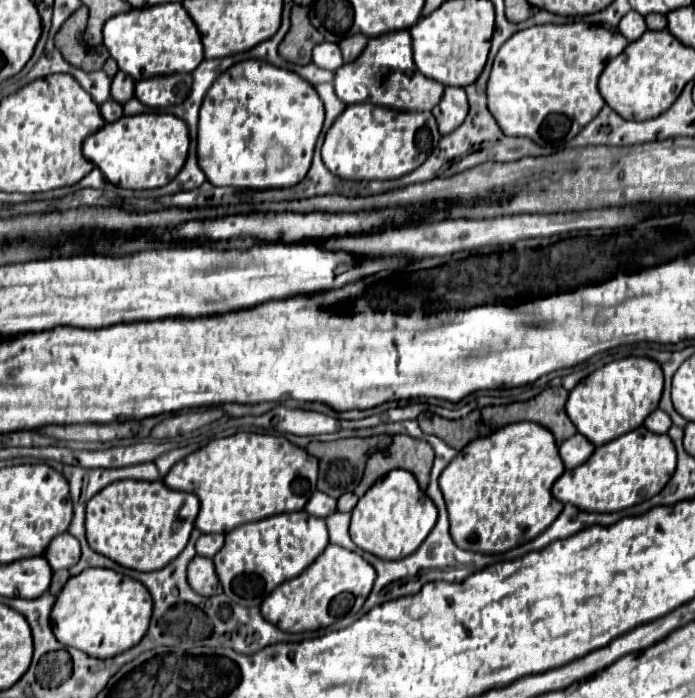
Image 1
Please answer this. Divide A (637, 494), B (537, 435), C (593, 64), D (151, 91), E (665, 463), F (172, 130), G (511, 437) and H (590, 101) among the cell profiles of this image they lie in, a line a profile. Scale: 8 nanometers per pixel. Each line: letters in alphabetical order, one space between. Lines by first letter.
A E
B G
C H
D
F

